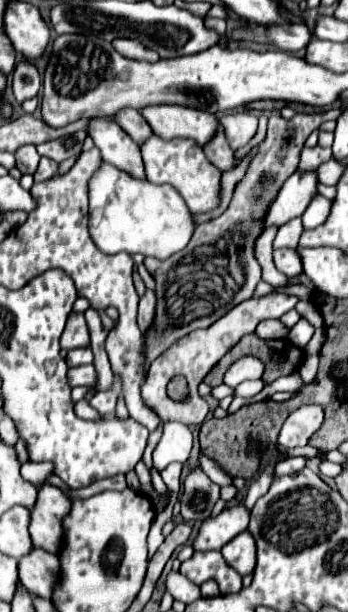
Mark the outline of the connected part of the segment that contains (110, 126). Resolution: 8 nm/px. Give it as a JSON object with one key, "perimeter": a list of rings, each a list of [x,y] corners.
{"perimeter":[[[92,117],[86,127],[88,137],[92,137],[94,145],[100,149],[102,161],[126,169],[126,173],[134,177],[146,177],[142,169],[142,157],[138,153],[138,143],[134,143],[114,121]]]}

